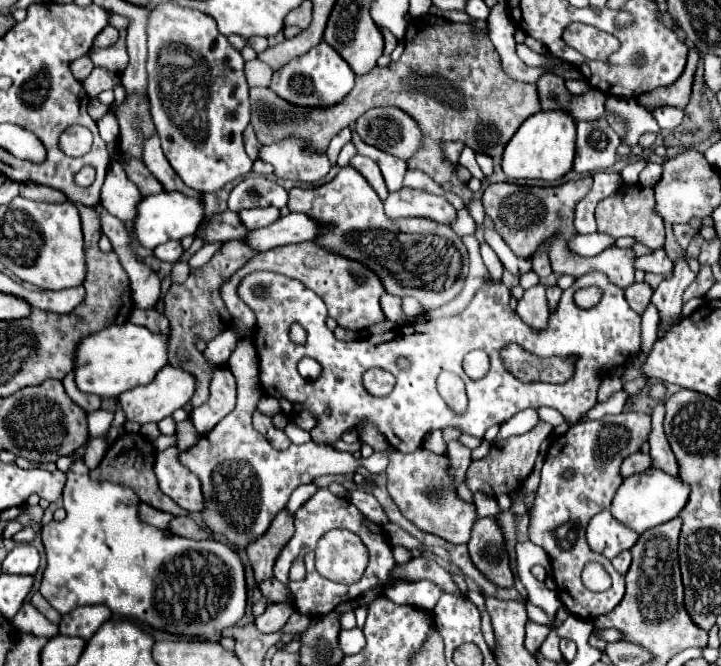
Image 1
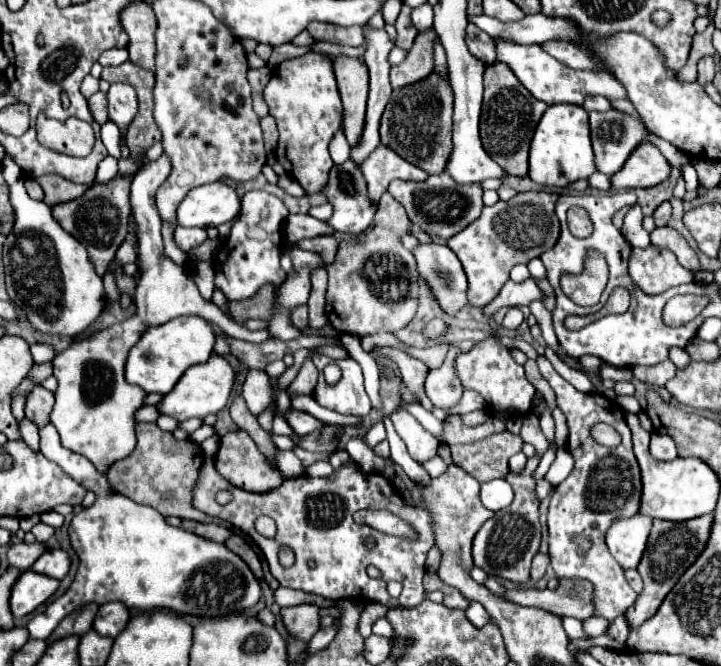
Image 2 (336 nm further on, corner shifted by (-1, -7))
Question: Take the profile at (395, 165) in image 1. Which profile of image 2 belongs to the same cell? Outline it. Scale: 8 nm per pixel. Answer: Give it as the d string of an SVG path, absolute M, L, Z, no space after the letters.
M446 173L430 175L424 183L396 179L396 181L392 181L388 185L388 193L404 205L410 221L420 225L422 231L436 233L436 235L446 237L446 239L450 239L458 231L468 227L468 223L478 219L478 215L480 215L480 211L484 207L482 189L480 189L478 183L458 185L458 183L450 181L450 175L446 175Z

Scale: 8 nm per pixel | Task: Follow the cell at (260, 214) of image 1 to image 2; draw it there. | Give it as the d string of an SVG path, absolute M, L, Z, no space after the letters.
M288 215L286 219L286 239L288 243L296 243L306 237L318 237L318 235L332 235L330 227L326 223L310 217L310 215Z

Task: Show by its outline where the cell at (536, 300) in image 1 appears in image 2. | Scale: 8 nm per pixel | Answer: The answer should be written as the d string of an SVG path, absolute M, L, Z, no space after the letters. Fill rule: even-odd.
M538 355L536 363L540 367L540 373L556 393L556 405L562 409L562 413L568 419L570 435L566 449L574 457L572 473L560 485L554 487L550 499L550 509L548 509L550 565L558 577L566 577L566 579L576 577L590 581L594 585L592 591L594 615L614 621L618 615L624 615L624 611L636 601L636 593L624 579L624 569L608 553L608 547L604 543L604 533L616 519L632 517L638 513L642 483L640 483L640 469L632 453L630 429L626 425L624 411L620 405L602 397L600 393L582 393L574 389L566 379L558 375L554 365L544 355ZM600 421L612 425L620 433L622 443L618 447L598 445L590 437L588 433L590 427Z

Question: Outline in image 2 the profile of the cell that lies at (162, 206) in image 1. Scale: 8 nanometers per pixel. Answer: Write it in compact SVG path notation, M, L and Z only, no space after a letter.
M208 183L192 189L176 211L176 223L180 227L216 227L232 221L240 209L240 201L232 187Z

